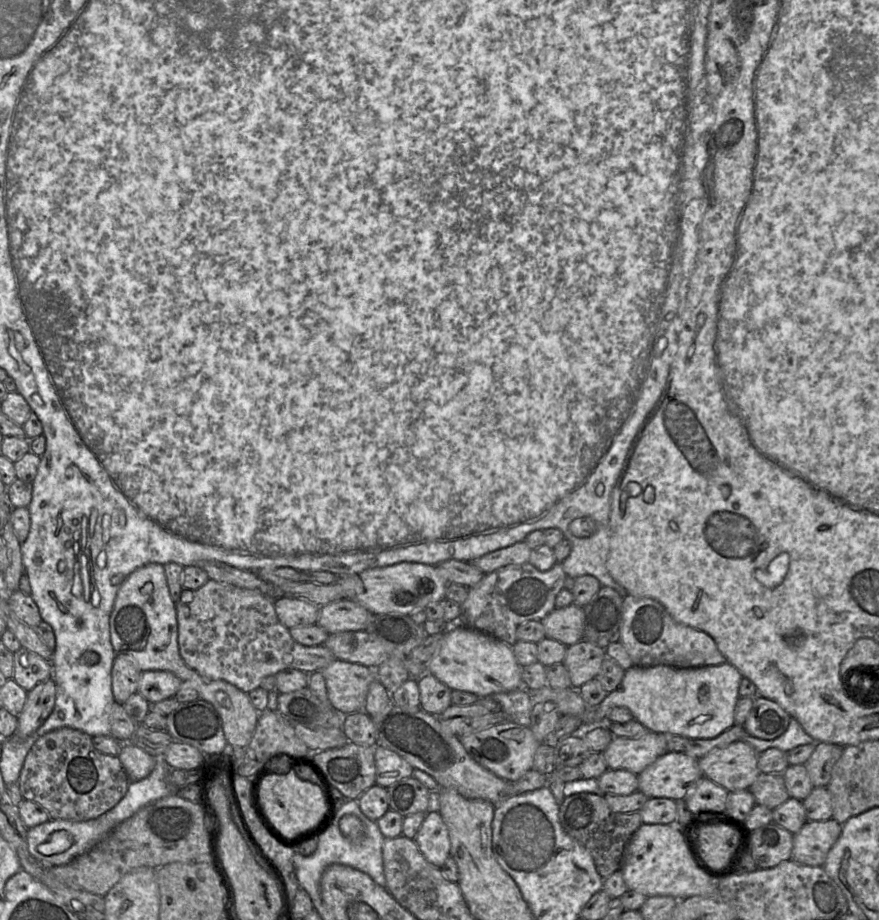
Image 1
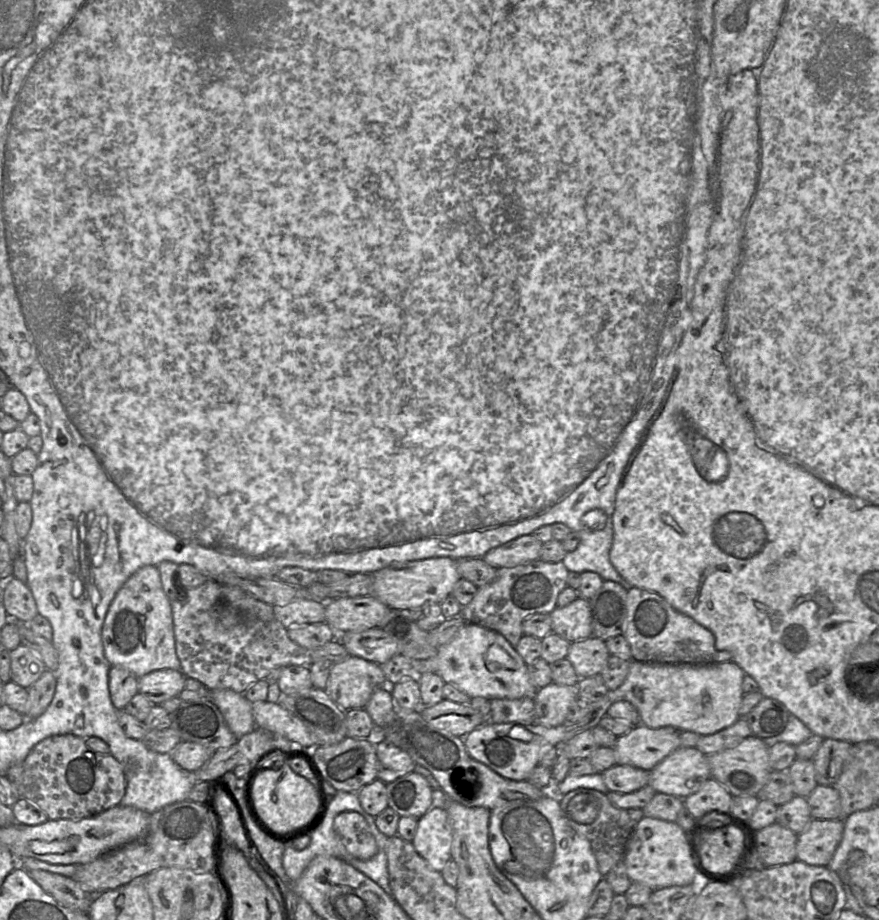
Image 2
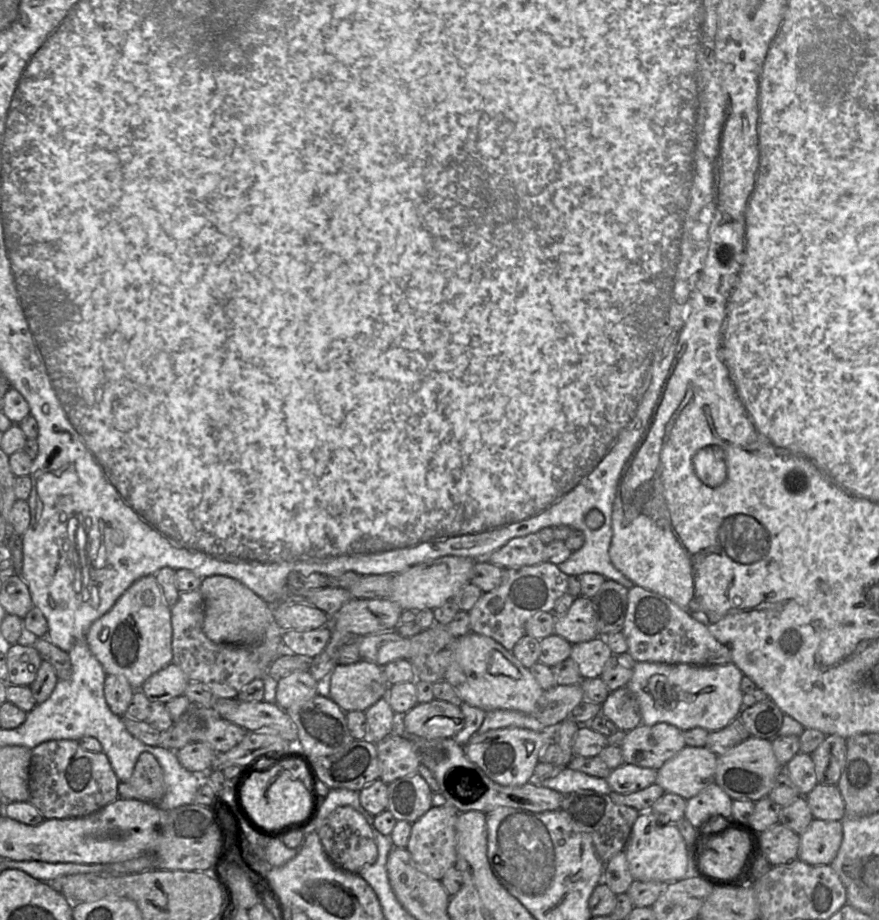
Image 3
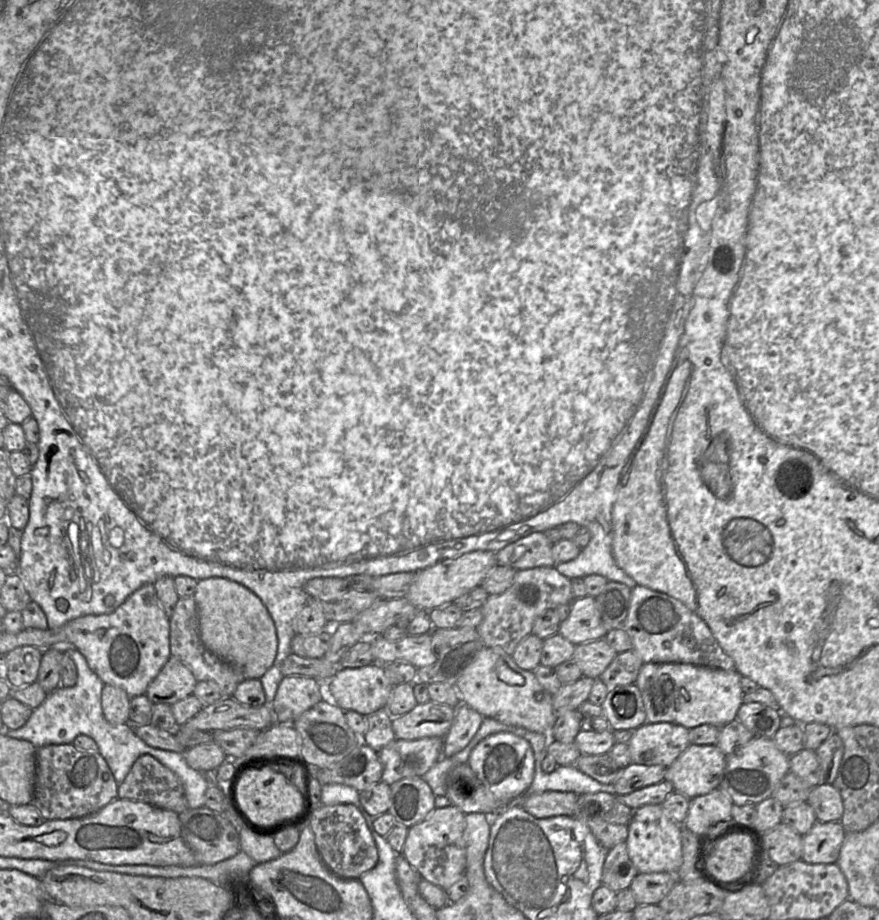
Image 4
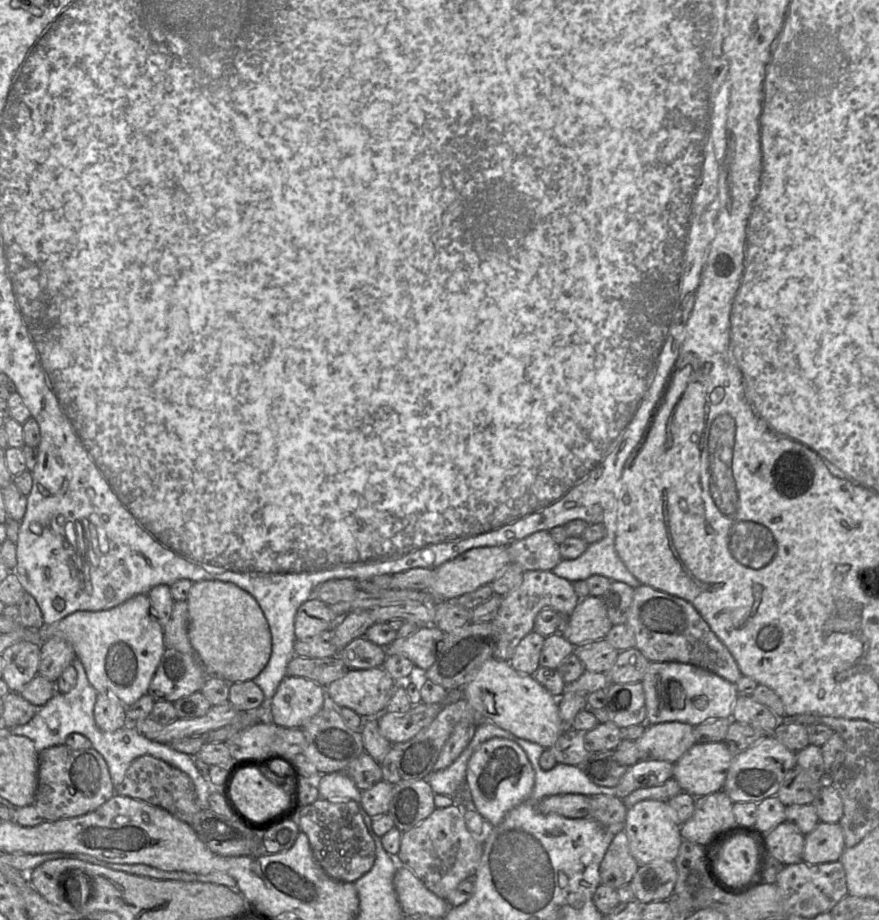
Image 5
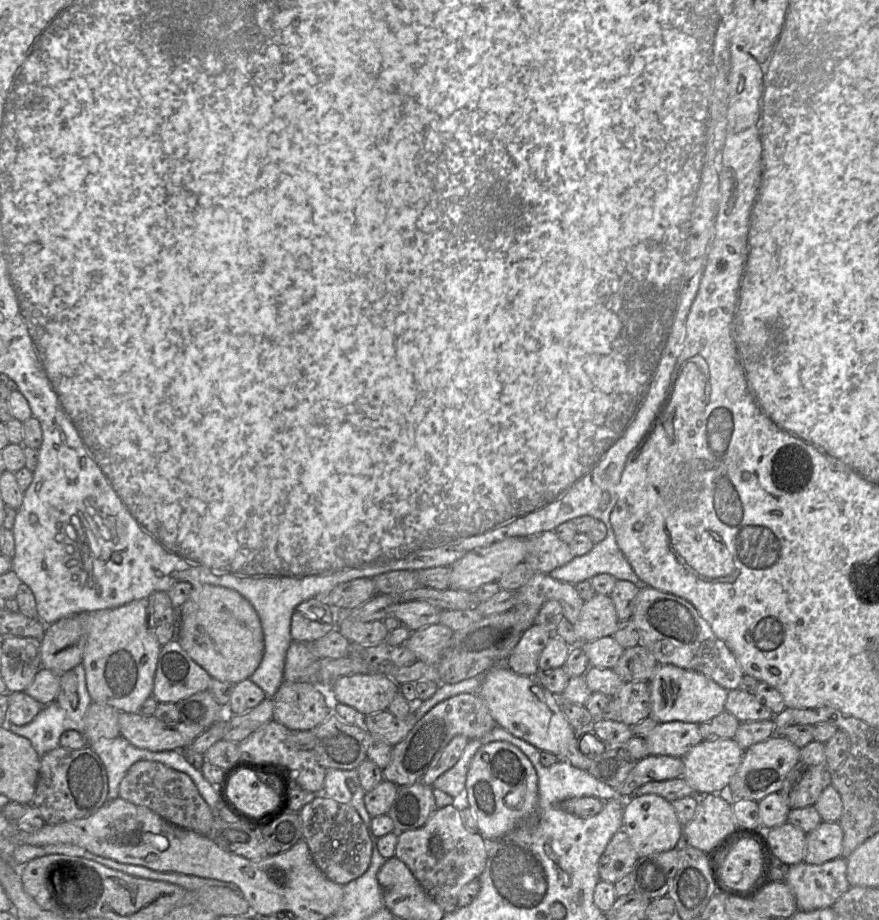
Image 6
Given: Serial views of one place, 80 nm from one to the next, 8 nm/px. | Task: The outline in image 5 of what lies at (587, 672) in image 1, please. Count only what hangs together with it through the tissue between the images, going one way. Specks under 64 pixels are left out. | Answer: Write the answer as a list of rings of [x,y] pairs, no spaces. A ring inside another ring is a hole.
[[[600,639],[575,646],[573,653],[586,671],[606,673],[615,664],[619,652],[606,639]]]

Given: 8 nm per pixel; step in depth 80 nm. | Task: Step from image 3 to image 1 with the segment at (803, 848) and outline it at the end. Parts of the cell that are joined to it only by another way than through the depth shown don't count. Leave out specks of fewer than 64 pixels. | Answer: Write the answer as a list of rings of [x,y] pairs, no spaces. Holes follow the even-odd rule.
[[[835,819],[806,821],[802,828],[793,834],[792,860],[807,866],[823,866],[828,852],[839,838],[842,825]]]

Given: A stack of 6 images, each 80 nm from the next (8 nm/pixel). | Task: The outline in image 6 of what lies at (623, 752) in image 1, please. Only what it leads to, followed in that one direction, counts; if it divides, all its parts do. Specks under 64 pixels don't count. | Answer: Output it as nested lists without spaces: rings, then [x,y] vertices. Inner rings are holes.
[[[682,721],[658,723],[645,737],[649,755],[684,757],[703,741],[699,724]]]

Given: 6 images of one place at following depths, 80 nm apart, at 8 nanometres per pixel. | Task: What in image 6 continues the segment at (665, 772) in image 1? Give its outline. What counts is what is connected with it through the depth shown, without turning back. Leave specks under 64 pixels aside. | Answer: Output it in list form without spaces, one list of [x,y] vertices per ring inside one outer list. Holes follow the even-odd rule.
[[[734,739],[703,740],[682,758],[684,764],[682,777],[696,796],[726,793],[732,777],[742,762],[744,751]]]

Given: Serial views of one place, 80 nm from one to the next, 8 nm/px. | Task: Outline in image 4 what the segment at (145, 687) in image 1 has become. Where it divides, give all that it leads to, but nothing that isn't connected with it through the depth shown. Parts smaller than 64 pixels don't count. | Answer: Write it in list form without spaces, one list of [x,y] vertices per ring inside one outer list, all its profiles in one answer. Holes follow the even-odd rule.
[[[171,655],[158,675],[150,682],[145,694],[153,704],[172,705],[193,695],[196,684],[197,680],[191,670]]]

